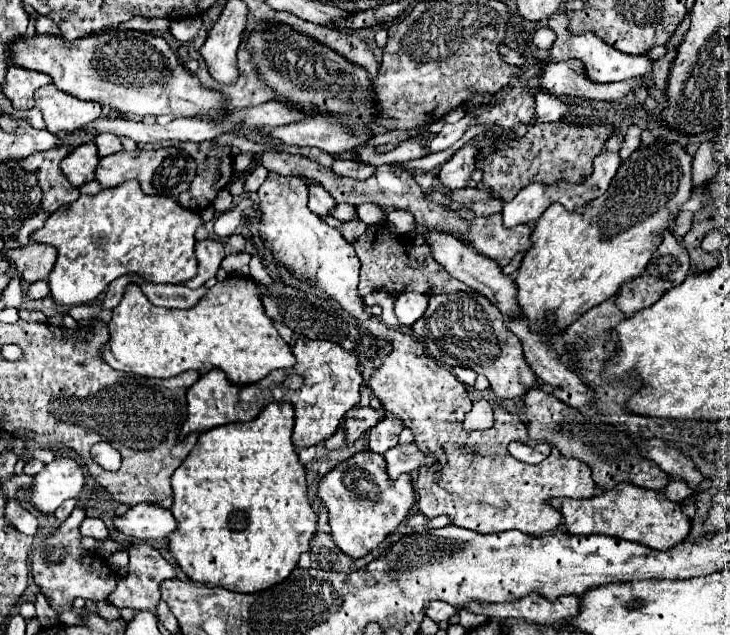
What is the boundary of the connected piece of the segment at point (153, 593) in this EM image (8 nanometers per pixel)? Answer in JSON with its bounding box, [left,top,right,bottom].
[109,544,177,612]

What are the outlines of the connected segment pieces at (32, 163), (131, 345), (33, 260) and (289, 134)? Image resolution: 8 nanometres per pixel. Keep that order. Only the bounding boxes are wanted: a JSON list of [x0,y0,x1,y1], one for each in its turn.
[[19,146,79,214],[102,276,295,384],[5,242,57,284],[269,116,371,154]]

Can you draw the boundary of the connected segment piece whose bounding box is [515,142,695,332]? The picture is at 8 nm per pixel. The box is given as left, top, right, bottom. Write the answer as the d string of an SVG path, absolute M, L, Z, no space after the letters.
M655 142L651 146L639 146L619 166L613 184L609 184L603 196L591 200L591 204L577 208L577 212L569 212L567 208L561 208L561 204L553 204L543 212L531 234L533 244L527 250L515 278L519 290L517 300L533 332L543 332L543 328L547 328L545 316L549 312L557 316L555 328L565 330L581 314L615 296L623 282L633 280L635 276L641 276L645 272L647 262L651 260L657 246L633 244L661 244L663 234L673 230L681 206L693 196L695 186L691 180L691 162L693 156L687 154L687 150L679 142Z

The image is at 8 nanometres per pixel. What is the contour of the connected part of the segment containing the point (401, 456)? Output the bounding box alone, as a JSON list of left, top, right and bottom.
[383,444,435,480]

